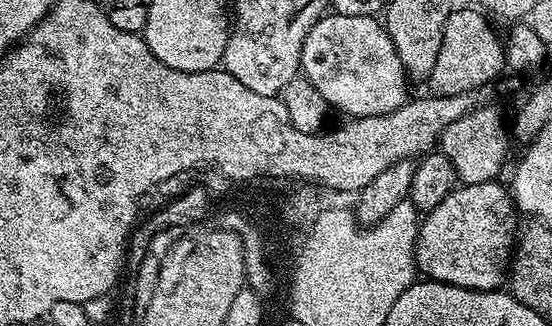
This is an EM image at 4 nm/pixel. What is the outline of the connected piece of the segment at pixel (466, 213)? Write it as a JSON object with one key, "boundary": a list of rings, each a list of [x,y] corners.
{"boundary":[[[494,180],[483,184],[464,184],[460,188],[454,188],[434,210],[428,211],[420,219],[415,257],[417,269],[426,279],[446,282],[468,290],[500,290],[506,285],[511,255],[515,250],[518,215],[515,213],[512,193],[506,187],[504,190],[499,183],[500,181]]]}

